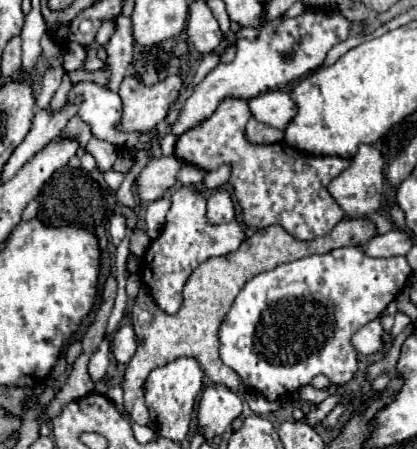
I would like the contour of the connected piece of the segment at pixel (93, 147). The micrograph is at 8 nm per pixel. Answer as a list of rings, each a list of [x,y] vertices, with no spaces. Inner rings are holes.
[[[91,140],[91,144],[87,144],[87,152],[91,152],[97,160],[97,166],[101,172],[107,172],[113,168],[113,162],[115,158],[119,156],[119,150],[117,146],[113,146],[111,142],[105,142],[105,140]]]

